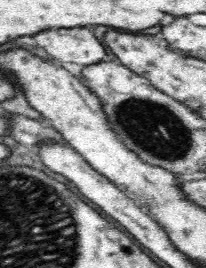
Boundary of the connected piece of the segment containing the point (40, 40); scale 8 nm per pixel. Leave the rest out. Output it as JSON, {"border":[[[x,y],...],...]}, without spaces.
{"border":[[[84,27],[52,29],[40,31],[40,35],[24,35],[24,39],[18,39],[18,45],[34,45],[44,49],[44,53],[56,63],[70,61],[84,67],[102,63],[106,57],[106,49],[92,35],[92,29]]]}

